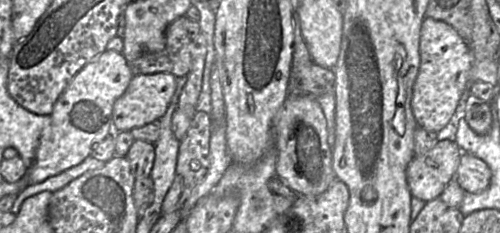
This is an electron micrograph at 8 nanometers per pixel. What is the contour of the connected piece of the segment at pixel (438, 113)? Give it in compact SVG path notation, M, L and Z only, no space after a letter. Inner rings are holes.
M429 17L422 22L419 53L420 66L412 90L412 113L419 128L438 133L453 118L468 87L473 56L454 28Z

